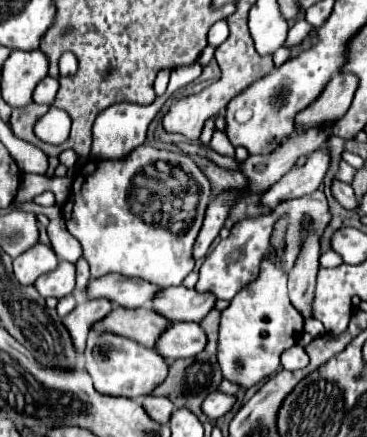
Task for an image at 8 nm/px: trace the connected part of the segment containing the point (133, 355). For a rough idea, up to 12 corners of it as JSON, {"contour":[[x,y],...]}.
{"contour":[[115,333],[87,339],[103,395],[143,397],[167,377],[155,349]]}

